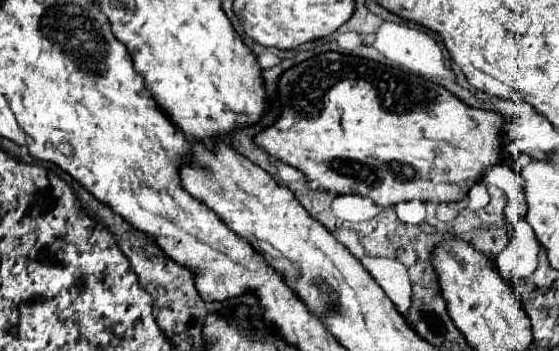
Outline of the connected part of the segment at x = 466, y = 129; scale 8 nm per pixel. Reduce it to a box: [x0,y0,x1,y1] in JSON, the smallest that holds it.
[255,52,503,208]

